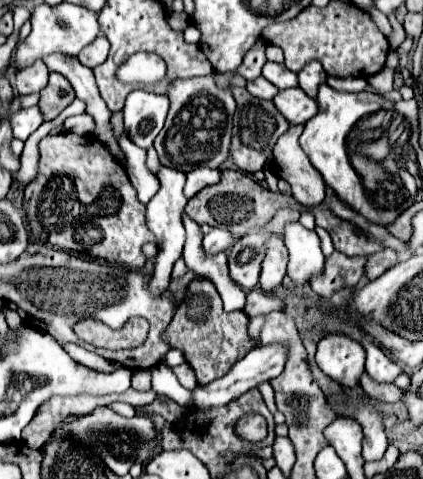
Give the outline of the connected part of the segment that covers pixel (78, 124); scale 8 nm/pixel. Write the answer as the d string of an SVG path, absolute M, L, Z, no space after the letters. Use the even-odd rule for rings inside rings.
M71 116L65 120L65 130L69 132L75 132L75 134L93 134L95 130L95 122L91 116Z

